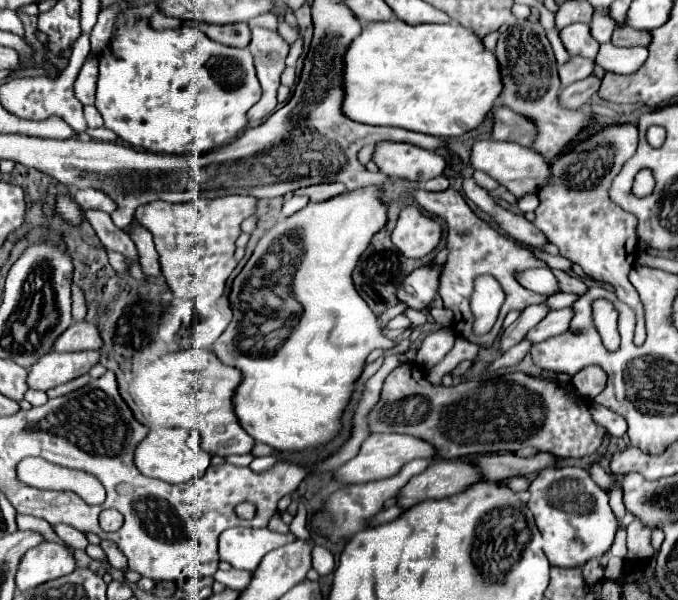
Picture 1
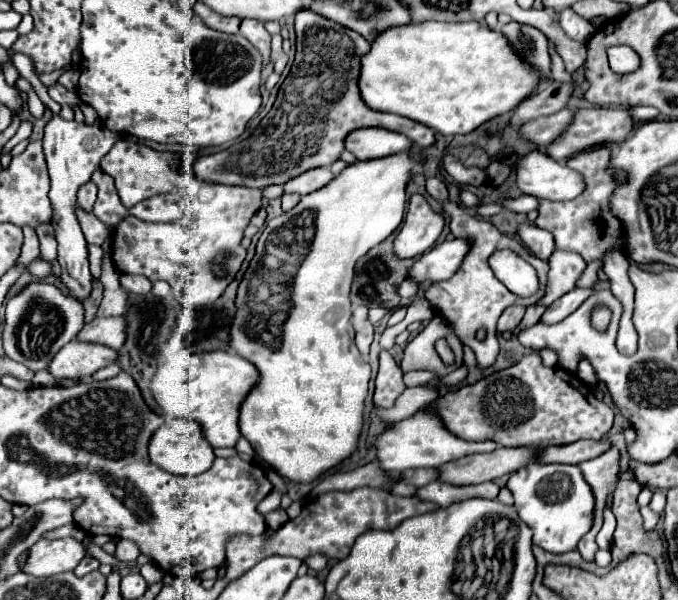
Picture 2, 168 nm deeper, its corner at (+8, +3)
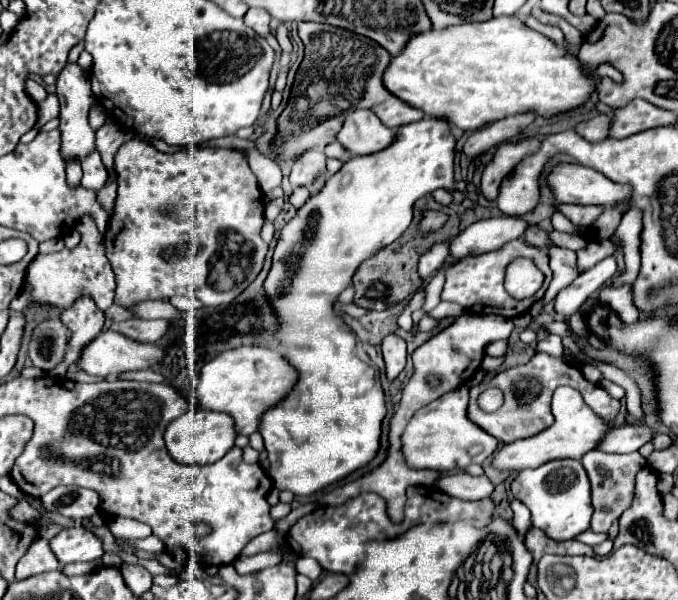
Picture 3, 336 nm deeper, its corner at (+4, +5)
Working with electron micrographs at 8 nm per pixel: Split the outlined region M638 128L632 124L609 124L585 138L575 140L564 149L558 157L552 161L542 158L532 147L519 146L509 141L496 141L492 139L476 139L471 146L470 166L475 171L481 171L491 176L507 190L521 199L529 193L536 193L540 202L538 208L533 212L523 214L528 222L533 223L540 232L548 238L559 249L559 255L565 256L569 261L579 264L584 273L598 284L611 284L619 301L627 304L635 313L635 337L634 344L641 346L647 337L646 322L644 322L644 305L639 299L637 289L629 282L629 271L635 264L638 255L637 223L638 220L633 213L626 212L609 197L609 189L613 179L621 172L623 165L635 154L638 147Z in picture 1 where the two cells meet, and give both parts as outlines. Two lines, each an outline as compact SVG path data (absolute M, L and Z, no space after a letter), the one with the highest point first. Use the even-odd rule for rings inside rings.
M615 123L597 130L585 140L572 142L550 161L549 179L536 193L540 204L535 211L523 214L523 217L533 223L548 242L557 246L559 255L579 264L593 282L612 285L619 301L635 313L634 344L641 346L647 337L644 305L628 278L639 252L638 220L609 197L611 182L637 151L638 140L637 127Z
M476 139L471 146L470 155L470 166L474 171L480 170L491 176L517 199L529 193L537 193L541 187L544 187L550 176L550 161L542 158L536 150L532 150L532 147L519 146L513 142Z

